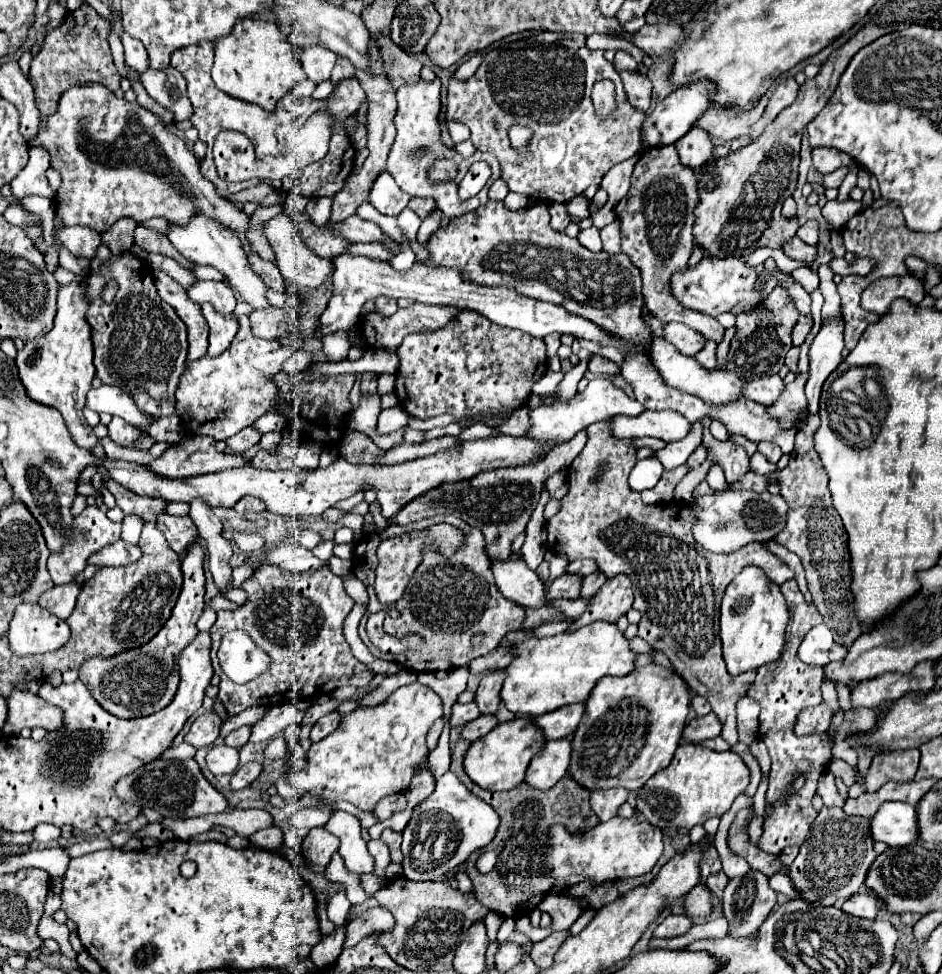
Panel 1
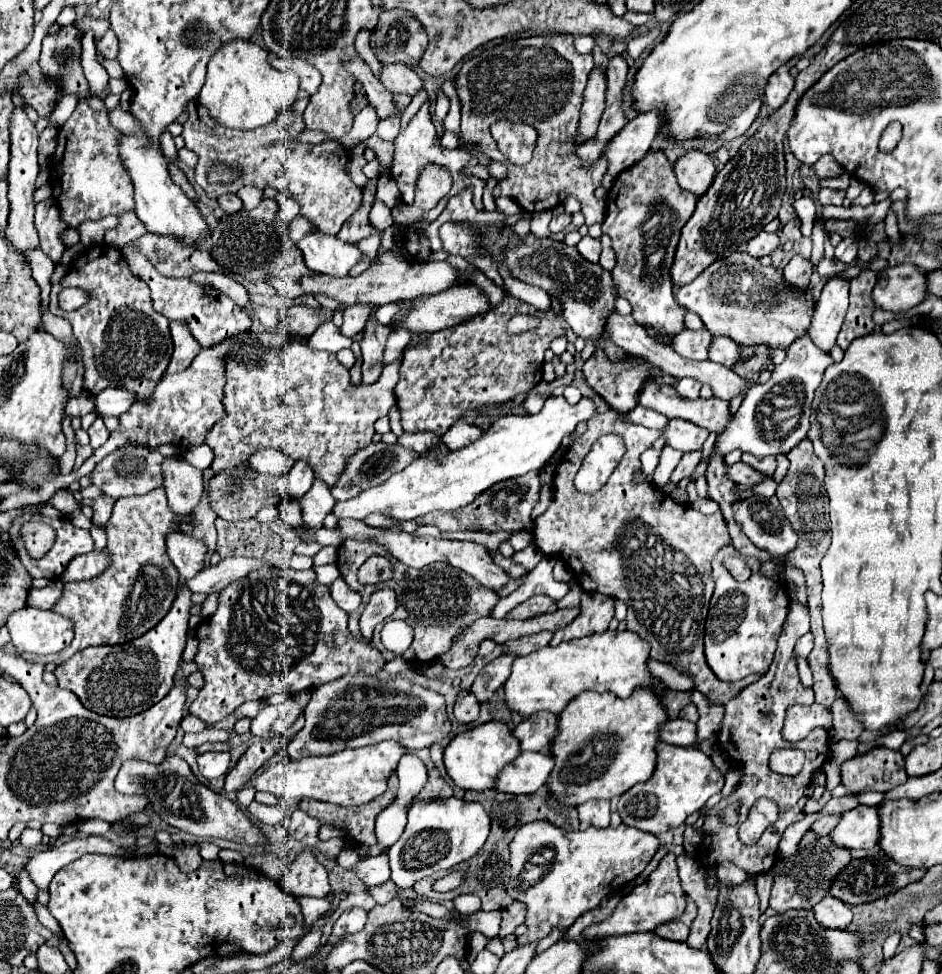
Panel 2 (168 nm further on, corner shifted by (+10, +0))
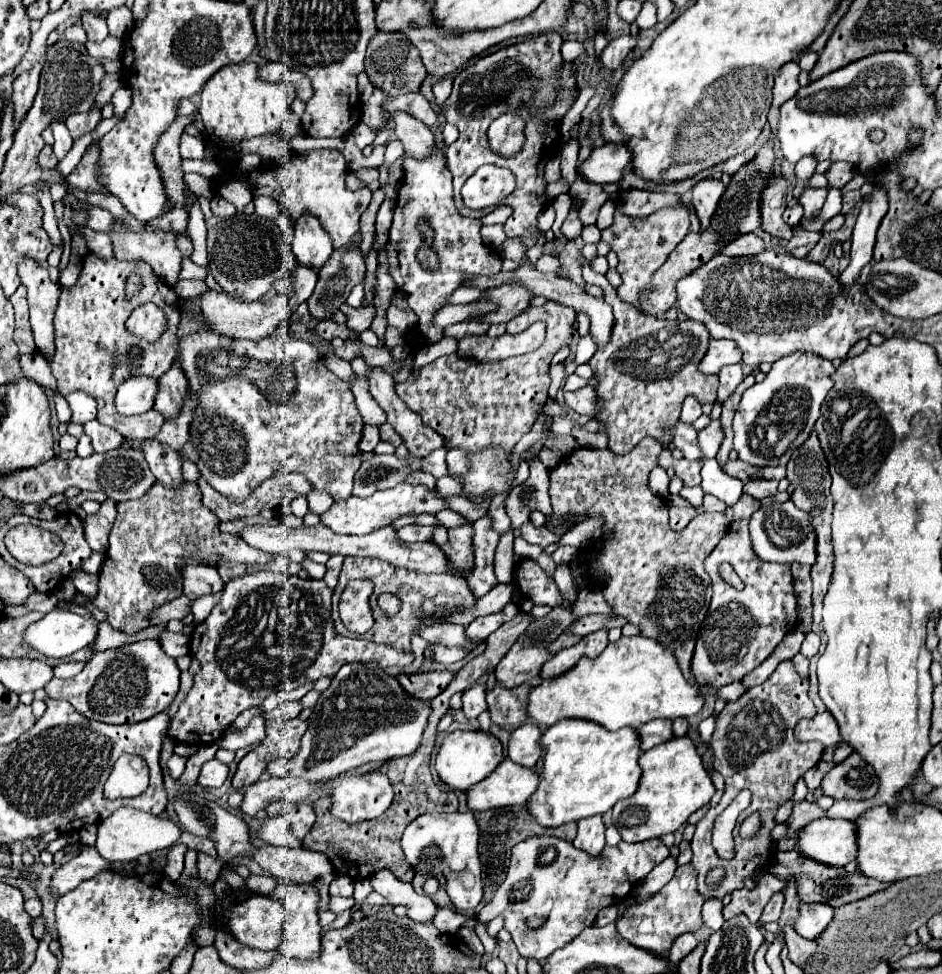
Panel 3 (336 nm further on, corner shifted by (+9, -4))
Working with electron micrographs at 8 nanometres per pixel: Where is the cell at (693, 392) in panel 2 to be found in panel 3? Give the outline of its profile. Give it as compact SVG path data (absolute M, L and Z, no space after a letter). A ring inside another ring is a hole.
M696 397L684 399L680 419L682 419L684 423L692 423L692 421L696 421L700 415L702 415L702 405L700 405L700 401L698 401Z

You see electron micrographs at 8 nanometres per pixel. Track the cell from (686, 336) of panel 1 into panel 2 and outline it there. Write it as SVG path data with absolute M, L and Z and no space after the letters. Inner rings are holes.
M685 329L683 333L673 337L673 349L683 357L683 359L695 359L695 361L705 361L709 355L709 347L713 343L713 335L707 329L699 331L689 331Z

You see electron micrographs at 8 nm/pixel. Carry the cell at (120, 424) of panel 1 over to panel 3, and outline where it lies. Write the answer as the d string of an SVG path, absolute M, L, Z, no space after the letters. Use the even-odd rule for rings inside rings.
M96 419L94 421L88 421L84 425L84 431L86 435L92 439L92 445L94 445L94 451L96 453L106 453L110 449L116 449L122 445L122 435L102 423L98 423Z

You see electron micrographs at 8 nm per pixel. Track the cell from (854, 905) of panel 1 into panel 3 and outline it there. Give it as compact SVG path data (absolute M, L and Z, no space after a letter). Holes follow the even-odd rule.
M806 903L806 905L800 905L800 917L794 929L798 935L806 939L816 939L828 927L828 923L832 923L832 919L834 919L832 907Z

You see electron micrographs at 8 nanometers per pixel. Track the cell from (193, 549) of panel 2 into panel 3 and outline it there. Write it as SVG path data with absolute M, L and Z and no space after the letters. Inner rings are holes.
M188 561L182 567L182 579L184 579L184 593L190 599L198 599L200 595L208 595L224 589L224 581L220 579L216 567L208 563Z

